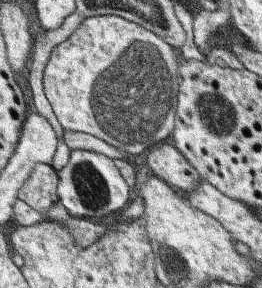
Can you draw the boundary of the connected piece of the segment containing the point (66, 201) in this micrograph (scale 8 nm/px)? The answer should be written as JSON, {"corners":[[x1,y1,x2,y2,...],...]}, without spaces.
{"corners":[[74,149,71,151,71,160,59,174,61,201,72,216,106,217,112,211,124,210,128,201,132,199,132,187,124,179,120,167,112,157,104,153]]}

